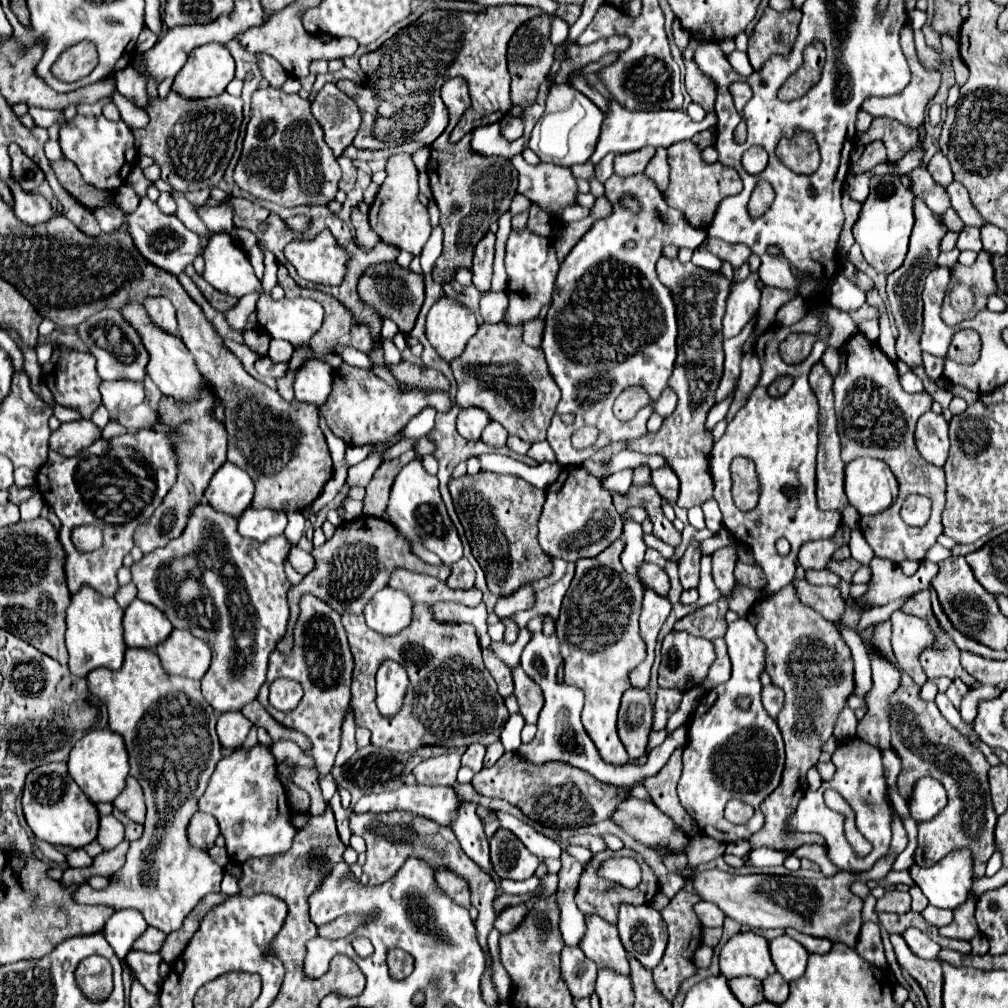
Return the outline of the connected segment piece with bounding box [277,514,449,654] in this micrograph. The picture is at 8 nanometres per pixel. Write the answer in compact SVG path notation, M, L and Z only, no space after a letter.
M363 514L361 518L355 518L351 522L345 522L345 526L339 526L323 546L313 548L311 556L315 558L315 568L309 572L299 586L293 586L287 592L287 604L289 604L289 626L287 634L277 642L279 652L289 652L293 646L293 636L291 628L293 622L299 616L299 596L303 594L313 594L321 600L325 600L329 606L333 606L339 614L361 614L365 604L373 598L375 592L385 588L389 584L389 576L393 568L405 568L411 572L421 572L429 574L439 580L447 580L449 568L443 566L429 566L421 558L417 558L409 546L409 542L399 536L399 532L383 518L373 518Z

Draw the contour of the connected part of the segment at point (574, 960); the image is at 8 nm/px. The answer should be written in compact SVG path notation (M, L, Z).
M565 946L561 952L561 978L573 998L589 998L595 992L597 966L581 952L581 948Z

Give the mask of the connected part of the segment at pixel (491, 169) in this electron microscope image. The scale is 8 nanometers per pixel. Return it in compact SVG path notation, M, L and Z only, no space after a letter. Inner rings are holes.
M461 78L447 79L441 86L441 98L449 108L449 126L445 132L431 144L431 158L427 164L427 176L431 182L433 200L441 212L443 228L443 252L435 262L433 278L435 282L449 282L457 266L471 266L473 248L481 236L489 230L489 224L497 218L497 212L509 210L509 204L517 192L517 170L505 158L487 158L473 154L470 145L470 133L457 144L449 142L449 132L457 124L463 112L471 106L468 84ZM453 202L461 204L459 212L453 212Z

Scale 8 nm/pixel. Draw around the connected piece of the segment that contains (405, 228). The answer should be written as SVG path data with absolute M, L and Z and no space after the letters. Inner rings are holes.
M409 154L391 156L387 162L387 182L381 184L379 194L375 196L373 208L369 210L369 224L381 242L397 246L399 250L407 250L413 256L419 256L429 234L431 224L427 216L427 208L419 202L419 186L417 186L417 168Z

